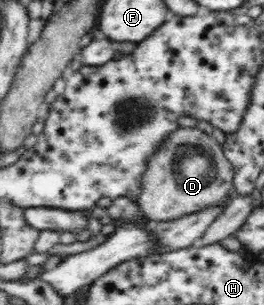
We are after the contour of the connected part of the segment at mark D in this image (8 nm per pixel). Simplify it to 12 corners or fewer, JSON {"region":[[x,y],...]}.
{"region":[[177,129],[148,160],[136,203],[173,221],[228,205],[233,167],[213,136]]}

